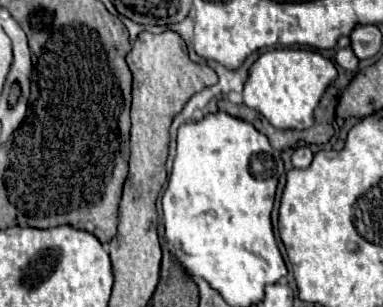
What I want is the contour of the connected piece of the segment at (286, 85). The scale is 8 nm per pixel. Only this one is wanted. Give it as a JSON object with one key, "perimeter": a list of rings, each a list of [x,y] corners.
{"perimeter":[[[271,49],[251,67],[243,103],[271,121],[277,129],[309,129],[313,111],[325,89],[337,79],[335,65],[311,49]]]}

